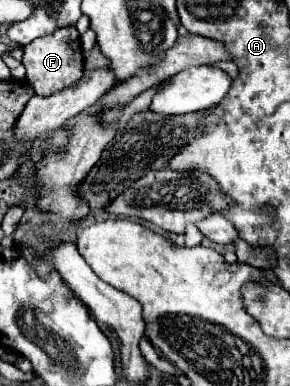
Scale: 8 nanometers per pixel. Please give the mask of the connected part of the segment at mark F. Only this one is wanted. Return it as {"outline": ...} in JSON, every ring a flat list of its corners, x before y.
{"outline":[[63,27,51,35,39,37,23,47,23,65,27,69,27,81,37,95,55,95,61,89,77,83,83,75,83,51,79,43,79,33,75,27]]}

